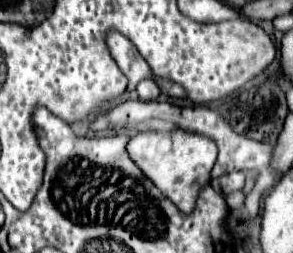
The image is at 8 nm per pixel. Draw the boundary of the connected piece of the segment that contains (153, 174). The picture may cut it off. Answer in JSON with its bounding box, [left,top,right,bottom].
[128,130,218,214]

